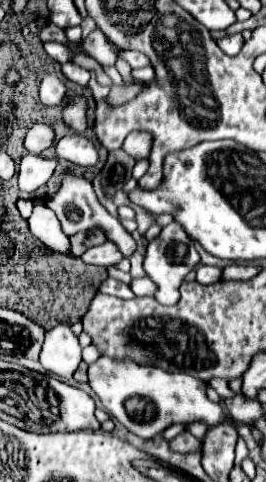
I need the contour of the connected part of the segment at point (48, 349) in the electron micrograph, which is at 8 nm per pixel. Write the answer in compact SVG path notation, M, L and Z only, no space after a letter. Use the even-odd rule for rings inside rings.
M57 324L45 334L41 364L46 372L61 381L71 380L81 362L81 346L67 324ZM75 350L75 352L71 352Z

